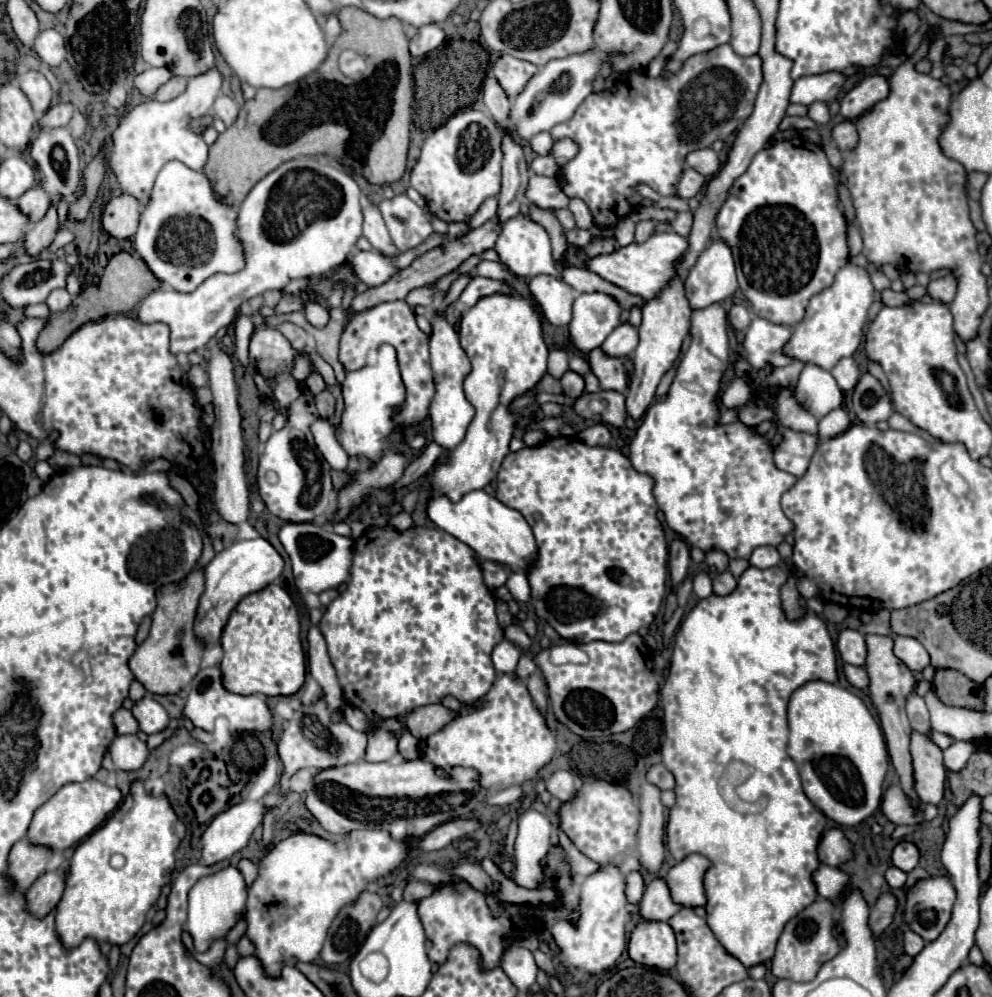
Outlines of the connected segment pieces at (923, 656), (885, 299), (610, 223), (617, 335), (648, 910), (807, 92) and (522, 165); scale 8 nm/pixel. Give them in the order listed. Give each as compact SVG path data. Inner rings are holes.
M894 637L894 653L912 671L924 671L924 667L930 665L928 651L912 637Z
M884 289L880 295L882 295L882 303L888 307L900 307L910 301L906 293L894 293L892 289Z
M728 43L708 53L688 57L688 61L684 61L678 71L670 73L670 77L658 75L652 79L644 71L630 71L628 75L616 81L614 93L600 91L588 95L578 107L572 121L560 123L550 131L554 141L572 139L578 145L576 157L572 157L560 167L562 191L570 199L572 197L582 199L594 217L594 225L600 229L616 227L620 219L630 215L628 211L654 205L650 199L644 199L636 193L638 183L652 187L656 193L664 197L678 197L676 185L682 177L686 155L690 151L710 147L718 139L726 141L730 135L734 135L750 117L760 83L762 83L760 57L754 55L744 59L736 55Z
M624 323L624 325L618 325L618 327L608 335L608 339L602 343L600 349L602 349L604 355L608 355L608 357L618 357L618 359L622 359L622 357L634 353L634 349L636 349L636 337L638 337L638 331L636 331L632 325Z
M656 877L644 891L638 915L642 921L668 921L680 909L682 907L672 901L666 881Z
M828 71L828 73L820 73L820 75L800 77L798 81L794 81L790 101L802 103L802 105L812 105L814 101L828 103L840 93L846 79L848 79L848 75L840 73L840 71Z
M506 131L502 141L504 161L502 161L502 191L498 195L498 217L506 221L520 213L520 205L524 199L524 191L528 187L528 165L524 161L522 147L516 139Z

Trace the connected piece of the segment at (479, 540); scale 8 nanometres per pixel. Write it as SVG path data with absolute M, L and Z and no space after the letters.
M470 491L458 503L452 503L444 495L434 495L428 501L428 517L432 523L436 523L436 527L466 543L482 561L500 563L510 571L528 571L528 567L536 561L538 547L528 521L522 517L522 513L500 503L486 491Z

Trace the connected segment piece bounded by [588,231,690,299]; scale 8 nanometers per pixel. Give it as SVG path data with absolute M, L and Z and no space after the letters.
M664 231L664 233L654 233L650 239L642 245L628 245L612 255L598 255L594 259L588 259L588 269L598 273L602 279L626 289L628 293L640 295L644 299L656 299L660 291L678 275L676 265L682 261L682 257L688 253L690 245L686 237L680 237L678 233Z

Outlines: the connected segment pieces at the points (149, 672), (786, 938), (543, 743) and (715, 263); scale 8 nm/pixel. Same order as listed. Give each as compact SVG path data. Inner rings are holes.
M194 569L182 583L166 585L158 591L158 607L152 615L150 635L130 659L130 669L134 677L146 687L148 693L178 693L196 677L204 649L198 643L192 625L198 609L198 599L202 593L204 593L202 569Z
M818 899L812 905L808 905L802 913L798 913L792 921L788 921L784 933L780 935L776 953L772 957L772 973L778 979L812 981L818 969L838 953L838 941L832 935L834 929L832 909L834 905L828 899Z
M498 675L488 695L482 697L482 707L464 707L460 717L426 741L420 741L420 747L424 759L432 761L440 773L446 773L456 765L472 767L482 775L480 785L498 791L534 779L552 759L556 751L556 735L548 729L544 717L534 707L522 679Z
M714 239L684 279L686 299L692 311L706 309L724 301L738 289L732 251L720 239Z

